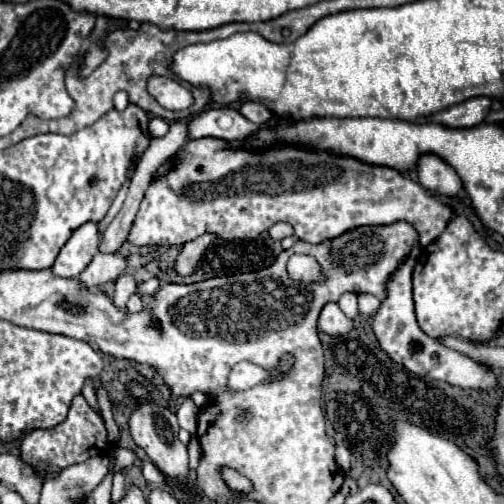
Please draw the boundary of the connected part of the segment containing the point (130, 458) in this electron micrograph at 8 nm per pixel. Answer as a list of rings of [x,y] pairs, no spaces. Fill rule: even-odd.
[[[117,449],[117,457],[115,457],[115,469],[117,469],[117,471],[121,471],[121,469],[129,467],[131,463],[135,463],[135,459],[137,459],[135,451],[131,451],[131,449]]]

